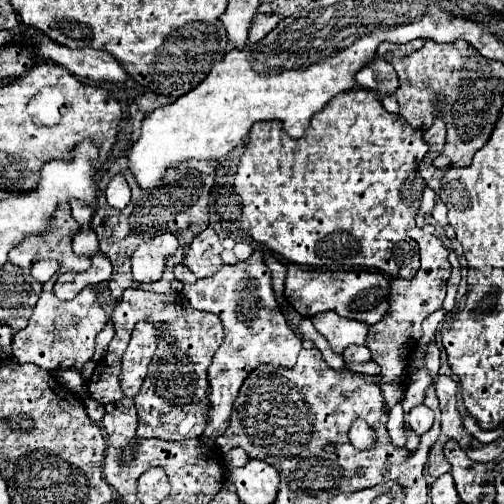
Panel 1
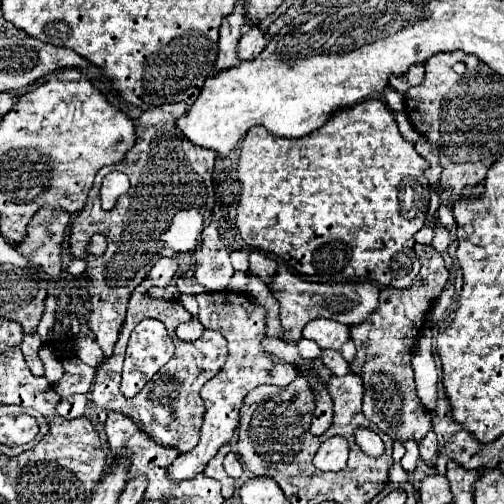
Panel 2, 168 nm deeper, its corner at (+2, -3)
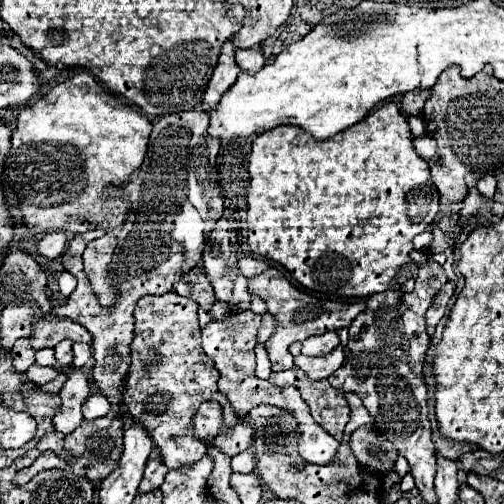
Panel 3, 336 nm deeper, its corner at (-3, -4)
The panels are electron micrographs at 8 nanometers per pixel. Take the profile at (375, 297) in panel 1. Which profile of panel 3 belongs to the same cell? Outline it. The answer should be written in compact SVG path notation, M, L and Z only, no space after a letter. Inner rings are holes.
M269 267L261 275L249 279L247 291L251 295L261 297L267 303L269 313L277 321L277 329L271 339L265 343L265 351L271 361L271 371L285 371L293 363L293 355L289 355L289 345L295 341L305 341L311 335L321 335L325 331L337 331L341 327L349 327L351 321L365 309L365 299L347 299L347 301L321 301L307 291L293 287L283 271Z

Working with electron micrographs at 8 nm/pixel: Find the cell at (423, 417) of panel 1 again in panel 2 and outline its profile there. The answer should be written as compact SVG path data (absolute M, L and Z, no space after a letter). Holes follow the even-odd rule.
M428 430L428 434L420 440L420 458L422 458L428 466L434 466L436 456L438 456L438 440L436 440L434 430Z

